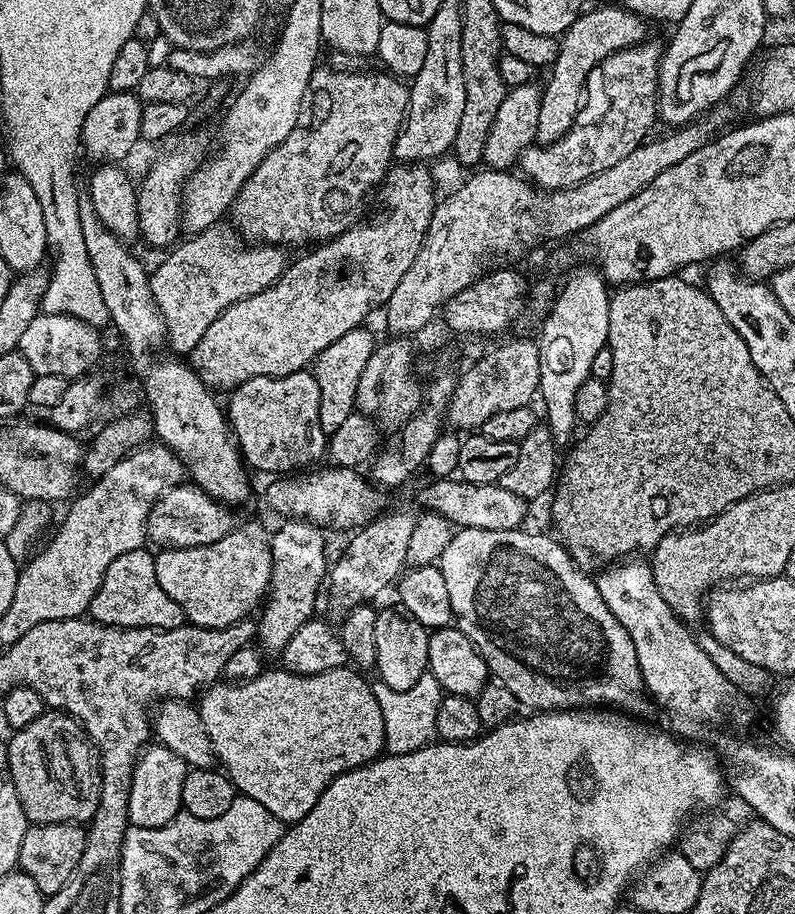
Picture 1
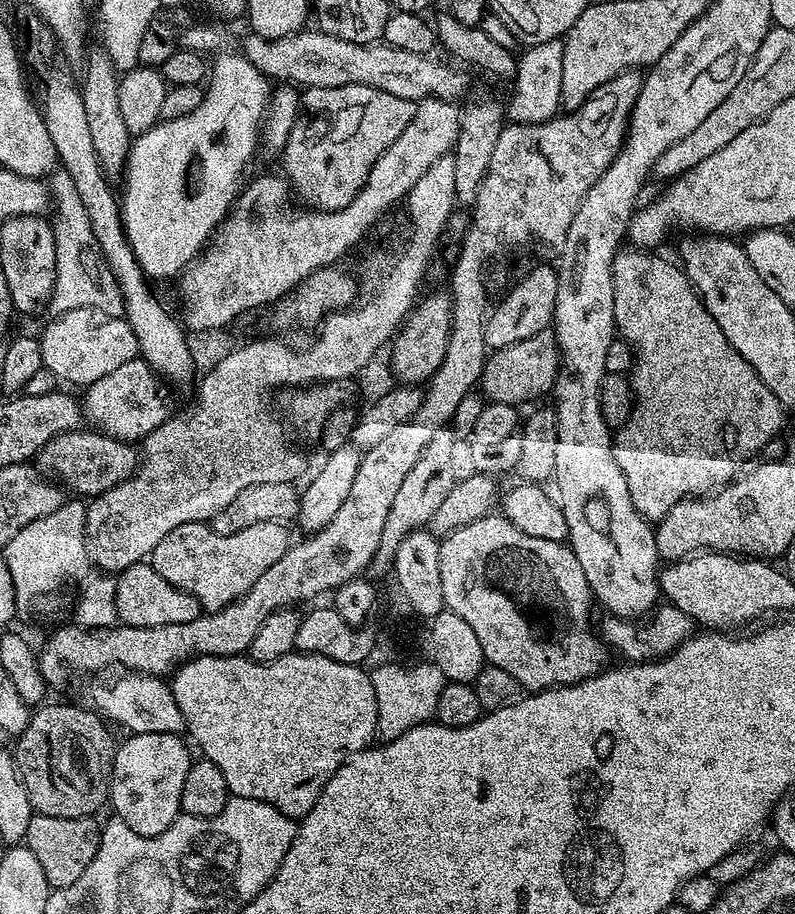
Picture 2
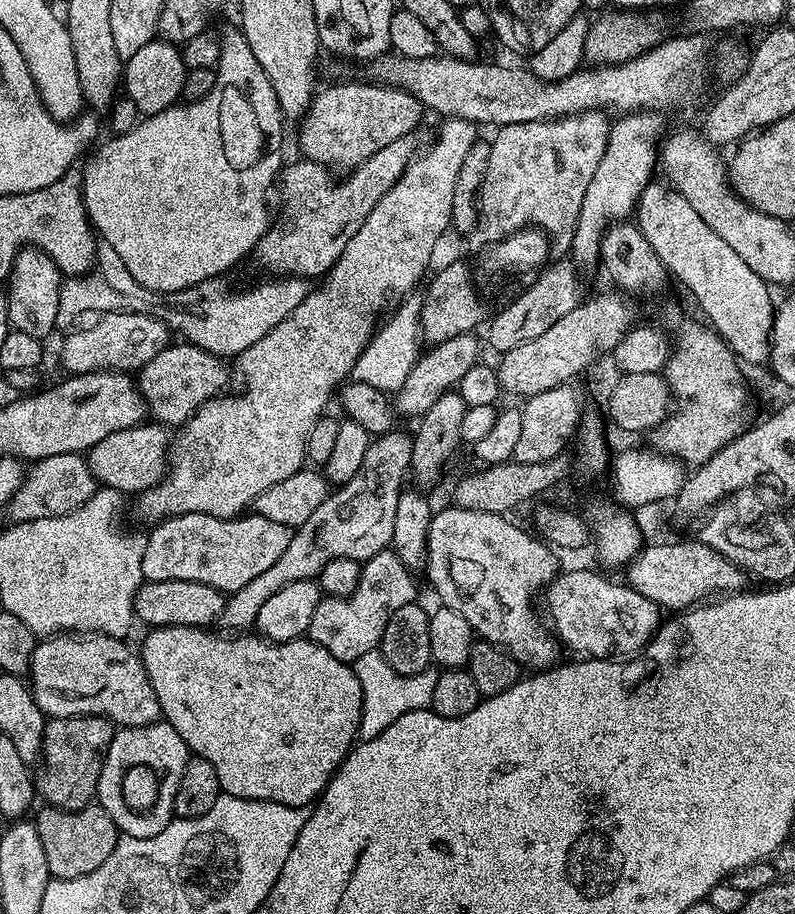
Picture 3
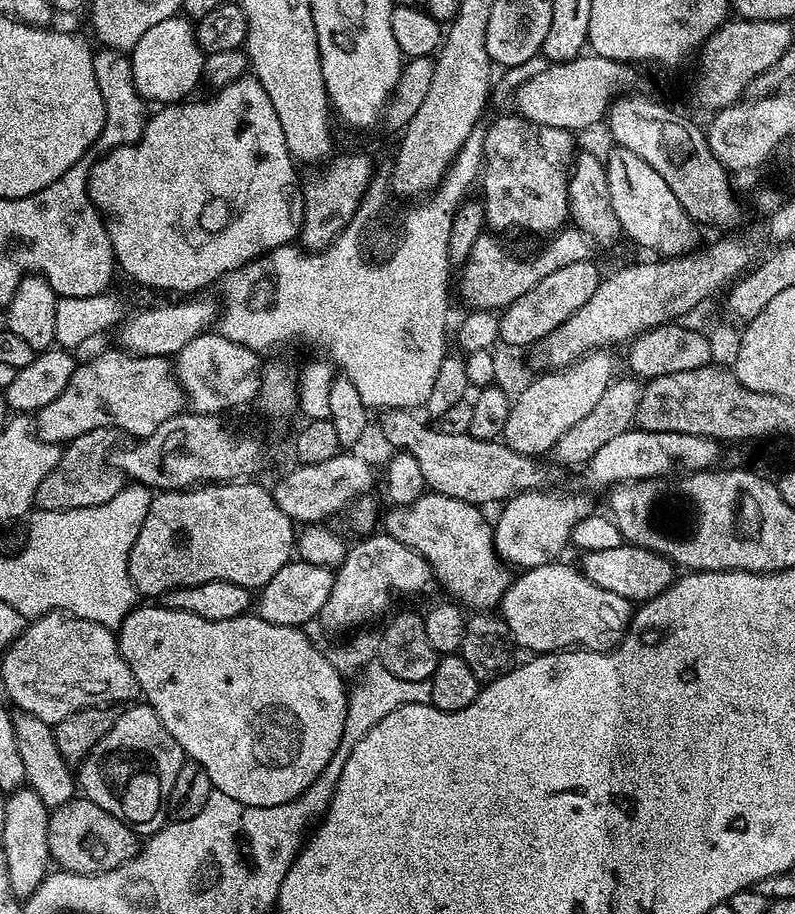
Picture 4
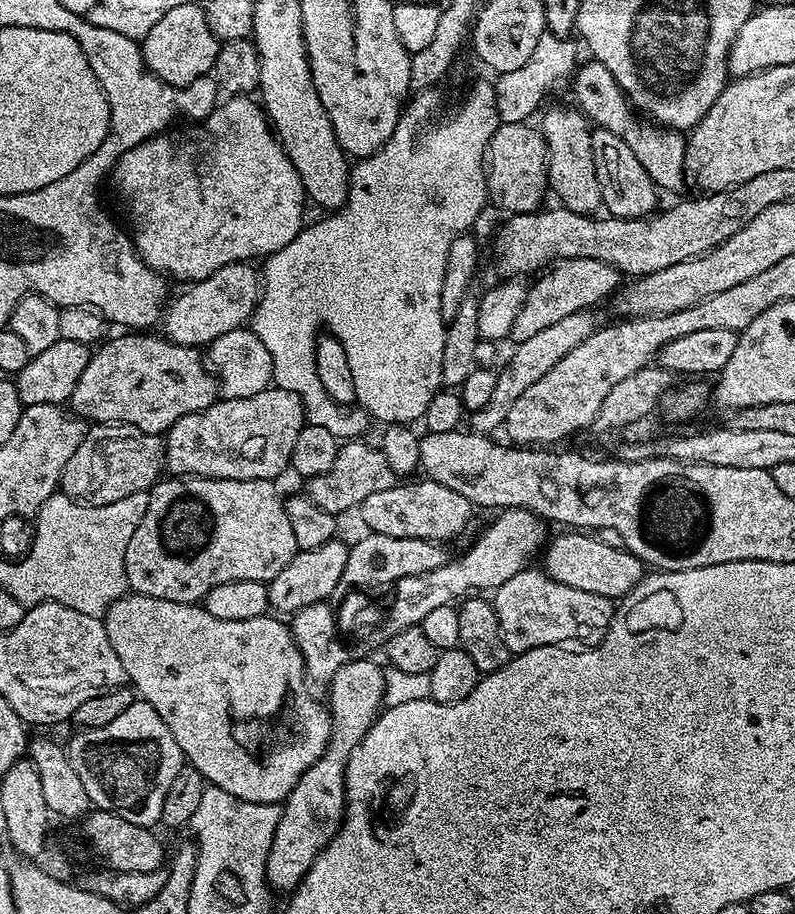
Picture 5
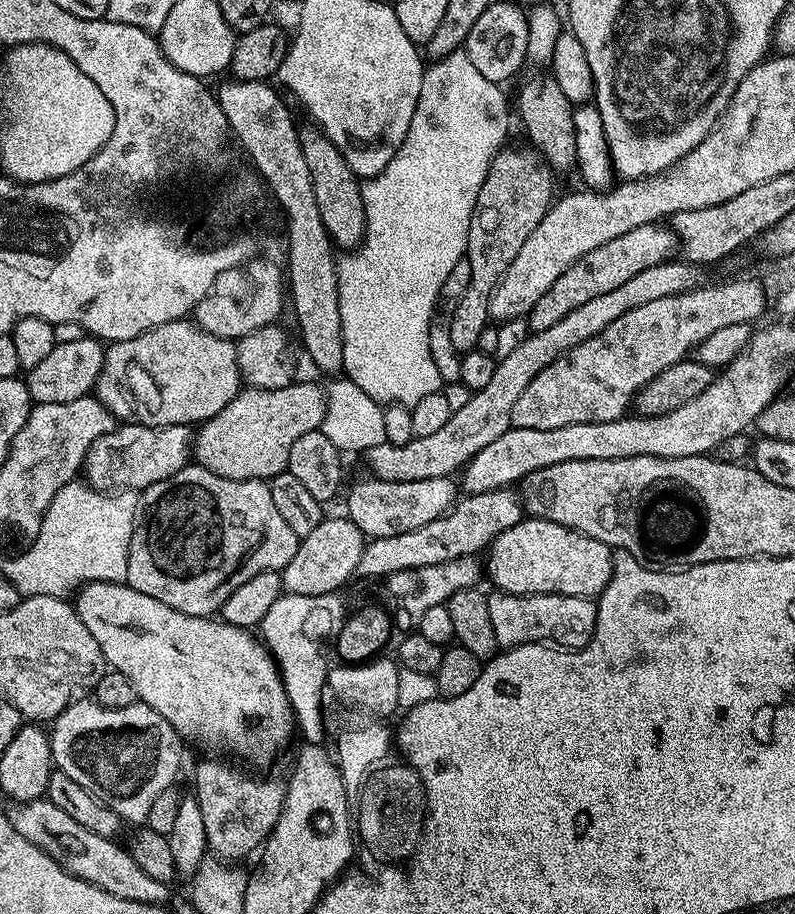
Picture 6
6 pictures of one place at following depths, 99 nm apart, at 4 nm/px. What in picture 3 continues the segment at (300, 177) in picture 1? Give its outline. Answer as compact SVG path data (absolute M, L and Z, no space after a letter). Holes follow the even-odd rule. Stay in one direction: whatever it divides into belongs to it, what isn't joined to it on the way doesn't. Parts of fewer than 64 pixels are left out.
M367 83L321 87L313 95L312 105L298 124L300 148L304 151L301 153L307 159L333 169L355 170L366 162L366 158L378 154L382 146L390 146L390 142L417 131L420 115L426 112L418 97L401 88Z

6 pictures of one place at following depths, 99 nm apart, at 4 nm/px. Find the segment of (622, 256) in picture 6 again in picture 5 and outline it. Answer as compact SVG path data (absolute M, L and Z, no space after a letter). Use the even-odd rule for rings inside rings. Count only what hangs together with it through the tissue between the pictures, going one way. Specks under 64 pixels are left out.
M570 258L559 261L533 280L536 281L531 281L522 310L518 310L518 318L514 318L511 339L516 342L538 334L538 330L546 330L546 326L554 326L554 322L562 322L562 318L570 314L591 309L591 304L602 303L610 292L615 293L621 287L622 274L594 258Z

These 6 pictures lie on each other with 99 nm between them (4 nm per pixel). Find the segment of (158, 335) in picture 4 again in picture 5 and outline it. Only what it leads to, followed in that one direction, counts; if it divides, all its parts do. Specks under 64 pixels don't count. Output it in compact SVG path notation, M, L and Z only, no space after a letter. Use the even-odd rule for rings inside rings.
M248 262L231 264L210 278L189 283L185 287L188 289L176 301L173 299L162 313L164 339L199 349L212 344L214 338L222 338L222 334L230 334L230 330L247 325L258 295L258 272L252 267Z

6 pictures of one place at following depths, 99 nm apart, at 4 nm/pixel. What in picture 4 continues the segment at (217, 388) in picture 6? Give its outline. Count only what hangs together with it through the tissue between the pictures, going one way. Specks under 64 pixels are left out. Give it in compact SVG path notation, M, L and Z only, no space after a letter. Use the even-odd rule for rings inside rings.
M113 346L109 352L98 353L93 360L88 360L85 364L84 361L77 363L66 390L62 390L62 394L58 394L58 398L54 398L50 406L35 413L34 431L46 443L61 446L71 444L74 438L82 434L90 434L90 430L103 428L111 428L120 434L129 432L132 435L129 437L132 438L143 438L154 434L154 430L158 430L162 422L180 415L185 408L186 397L180 379L176 377L173 361L169 357L136 356L132 352L125 352Z

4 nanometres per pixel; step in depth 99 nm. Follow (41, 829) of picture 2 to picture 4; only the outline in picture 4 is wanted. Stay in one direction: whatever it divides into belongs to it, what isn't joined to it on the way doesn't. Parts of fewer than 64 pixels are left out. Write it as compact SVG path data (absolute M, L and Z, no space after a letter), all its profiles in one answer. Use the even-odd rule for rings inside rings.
M73 798L51 809L48 854L57 869L79 876L97 876L125 864L138 851L138 836L121 820L87 798Z

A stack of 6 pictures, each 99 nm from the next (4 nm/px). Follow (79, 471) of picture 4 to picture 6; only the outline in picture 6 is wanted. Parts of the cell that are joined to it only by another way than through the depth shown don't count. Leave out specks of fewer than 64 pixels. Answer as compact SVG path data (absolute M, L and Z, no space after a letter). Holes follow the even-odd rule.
M121 423L111 432L102 434L102 438L90 446L84 459L82 476L97 492L112 494L117 490L127 490L139 493L154 482L162 482L188 467L193 452L194 432L189 425L151 428Z

